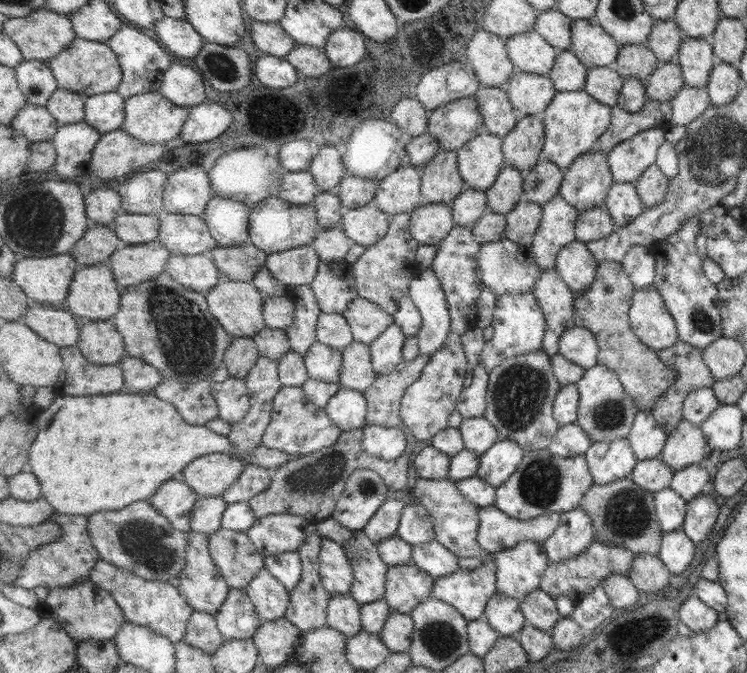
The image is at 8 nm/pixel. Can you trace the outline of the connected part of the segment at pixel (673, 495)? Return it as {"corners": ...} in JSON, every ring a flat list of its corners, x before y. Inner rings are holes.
{"corners":[[671,487,665,488,656,495,656,509,659,524,665,533,678,530,682,526,685,510,683,500]]}

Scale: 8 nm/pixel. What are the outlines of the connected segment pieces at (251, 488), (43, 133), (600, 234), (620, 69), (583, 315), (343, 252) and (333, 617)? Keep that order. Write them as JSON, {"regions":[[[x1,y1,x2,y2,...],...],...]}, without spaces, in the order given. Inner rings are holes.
{"regions":[[[247,464,240,479,222,496,229,503,250,501,272,485,272,471,257,464]],[[27,103,13,119,11,126,25,134,33,143,52,141,59,121,46,106]],[[605,204,587,211,581,212,576,225,576,240,587,244,601,240,617,230,611,214]],[[627,44,620,47,615,69,624,78,635,76,647,82,661,65,656,52,645,44]],[[609,260,598,262,597,276,592,287,576,295,574,319,576,326,596,334,600,345,598,364,617,373,625,390,636,401,637,408,653,411,660,396,673,386,675,370,661,360,658,350,639,340,633,331,629,311,636,289,621,263]],[[335,227,322,231,311,246,322,261,331,263,345,261,353,244,356,242,347,236,343,228]],[[350,593,333,596,328,604,328,624,348,637,362,631,362,604]]]}

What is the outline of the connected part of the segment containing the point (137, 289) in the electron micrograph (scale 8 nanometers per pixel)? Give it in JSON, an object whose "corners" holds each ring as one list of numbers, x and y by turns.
{"corners":[[165,272,153,280,125,288,120,311,112,319,124,336,128,355,155,368,159,366,160,372,171,380,185,383,210,379,223,366,225,353,235,339,217,321,206,295,193,290]]}

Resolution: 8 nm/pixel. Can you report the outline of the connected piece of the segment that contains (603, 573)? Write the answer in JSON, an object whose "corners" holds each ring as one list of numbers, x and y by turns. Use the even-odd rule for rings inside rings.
{"corners":[[595,540,585,552,559,564,556,562,550,563,548,570,543,575,540,589,557,599,567,596,573,602,579,603,584,595,591,594,597,585,603,584,609,575,623,574,628,576,628,572,632,570,636,555,636,553,631,552,624,546]]}

